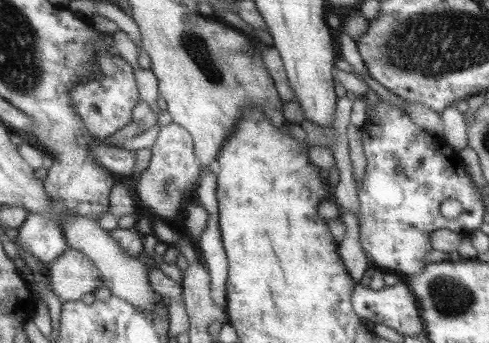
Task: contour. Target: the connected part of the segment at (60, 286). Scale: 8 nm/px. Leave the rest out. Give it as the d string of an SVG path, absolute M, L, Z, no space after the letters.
M71 248L47 264L46 276L60 303L78 303L83 295L94 292L102 284L98 269L80 251Z

